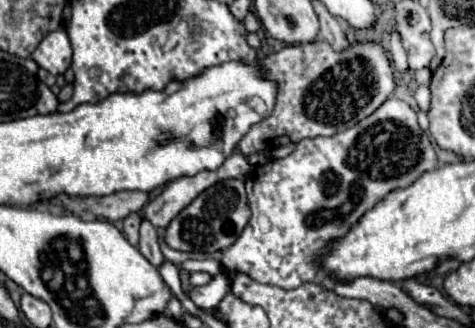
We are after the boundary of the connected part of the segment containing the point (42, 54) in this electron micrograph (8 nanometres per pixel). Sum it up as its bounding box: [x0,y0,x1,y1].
[32,30,72,76]

